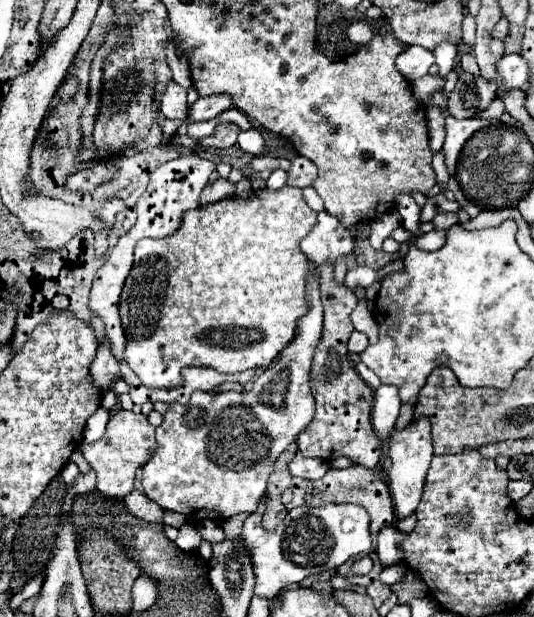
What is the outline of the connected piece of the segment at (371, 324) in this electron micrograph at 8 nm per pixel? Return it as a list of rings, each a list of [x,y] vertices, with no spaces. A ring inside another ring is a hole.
[[[361,300],[357,304],[357,308],[351,314],[351,320],[353,320],[355,330],[361,330],[361,332],[365,332],[369,336],[371,344],[377,342],[377,322],[375,322],[373,314],[367,310],[367,302],[365,300]]]

